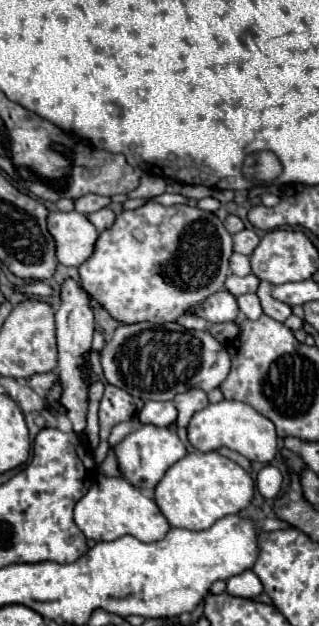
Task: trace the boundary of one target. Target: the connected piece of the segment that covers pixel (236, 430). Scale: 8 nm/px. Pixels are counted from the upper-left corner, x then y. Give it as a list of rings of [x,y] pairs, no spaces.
[[[222,399],[220,403],[210,403],[208,407],[200,409],[188,423],[188,441],[196,451],[202,451],[202,453],[228,447],[232,451],[242,453],[250,461],[270,463],[278,453],[277,440],[274,423],[242,401]]]

